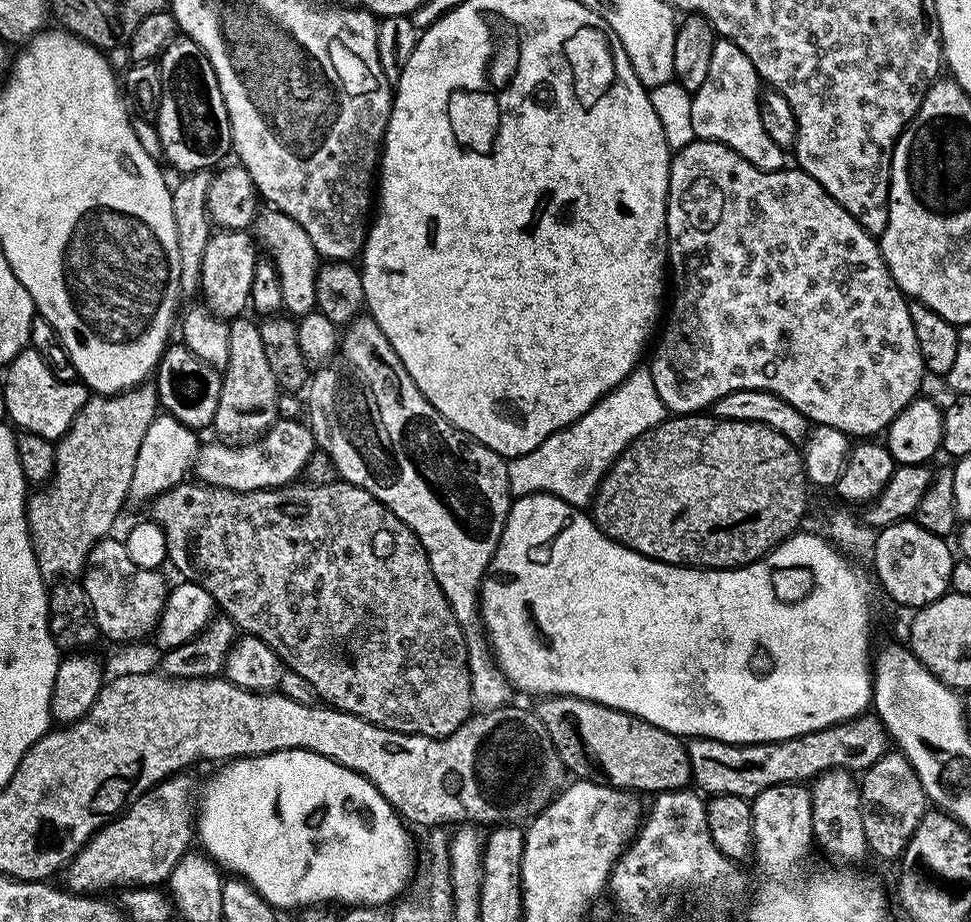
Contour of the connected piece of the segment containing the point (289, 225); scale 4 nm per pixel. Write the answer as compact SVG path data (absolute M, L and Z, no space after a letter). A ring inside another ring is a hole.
M275 210L261 211L254 223L254 236L259 247L266 251L267 259L278 270L280 289L282 290L282 302L293 317L305 316L307 312L316 307L316 273L318 271L318 257L314 250L314 242L306 235L306 230L294 222L286 214Z

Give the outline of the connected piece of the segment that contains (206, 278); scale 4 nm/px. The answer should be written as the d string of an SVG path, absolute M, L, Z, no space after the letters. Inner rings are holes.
M224 229L213 231L210 242L206 242L206 254L202 254L202 274L200 275L199 295L215 316L221 320L231 321L233 316L239 316L249 307L254 286L254 270L258 263L258 244L251 231Z

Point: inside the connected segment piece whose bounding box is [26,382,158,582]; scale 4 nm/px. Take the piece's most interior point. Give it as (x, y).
(95, 460)

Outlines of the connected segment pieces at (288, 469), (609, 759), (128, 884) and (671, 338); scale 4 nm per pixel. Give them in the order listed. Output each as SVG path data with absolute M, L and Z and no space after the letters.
M277 419L259 441L250 444L231 445L218 440L210 444L203 443L193 464L195 477L201 483L235 492L287 487L305 471L318 445L307 423L284 419Z
M547 696L535 704L534 711L547 730L552 748L577 779L647 794L689 787L692 771L687 745L672 732L628 712L576 696Z
M175 774L161 784L156 784L149 792L143 792L132 801L115 820L95 832L84 843L84 848L73 860L68 861L67 891L73 894L104 894L107 888L154 888L163 885L181 856L189 851L194 840L194 788L188 774Z
M692 138L685 148L677 152L675 149L668 166L666 230L672 305L669 308L667 305L666 319L659 333L660 341L658 336L650 367L658 398L662 398L669 413L700 414L726 398L726 394L734 394L734 390L766 390L790 402L790 406L797 408L813 425L842 430L849 438L872 438L887 430L906 405L921 395L920 383L926 377L926 369L918 350L914 325L910 323L908 297L894 282L880 252L877 237L871 236L843 206L830 198L830 194L826 194L826 190L822 190L820 183L810 178L810 174L796 166L785 166L779 172L764 172L730 150L730 146L716 140Z

